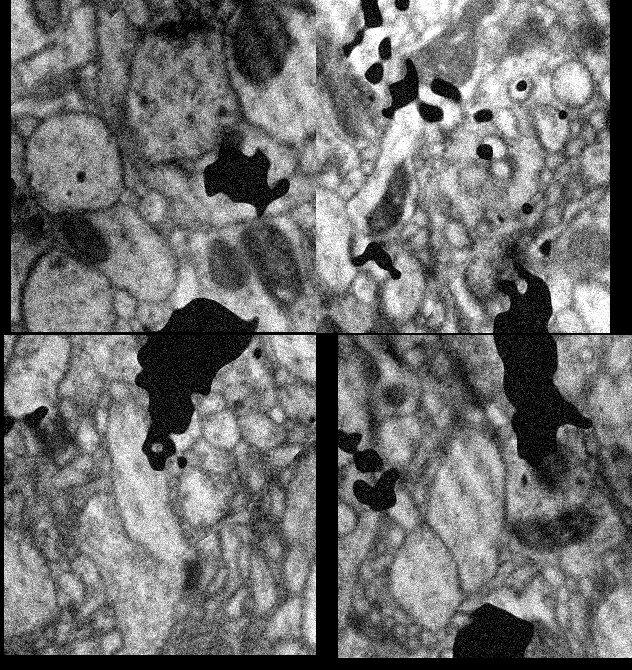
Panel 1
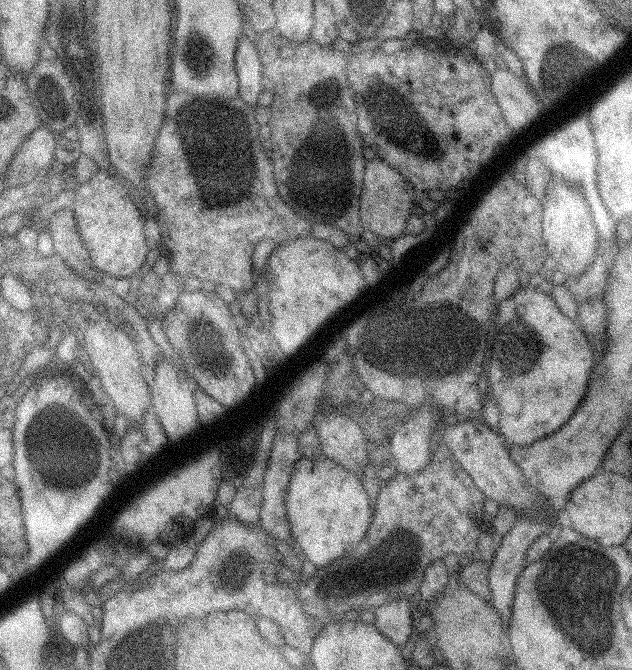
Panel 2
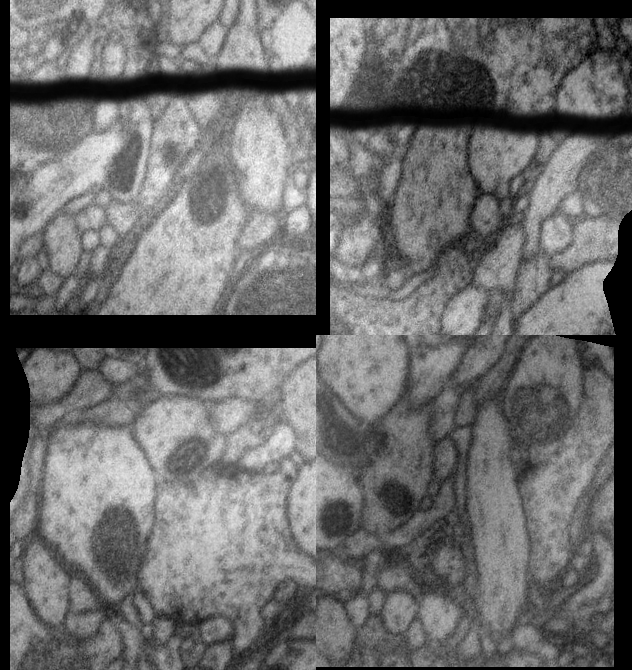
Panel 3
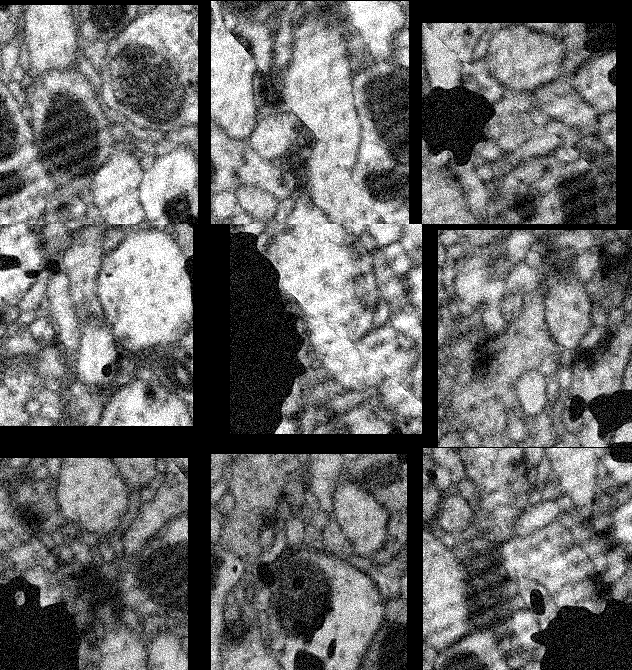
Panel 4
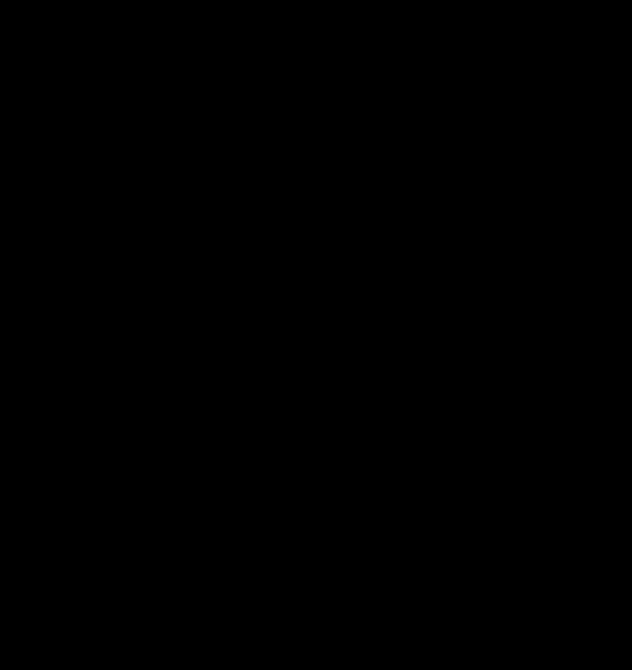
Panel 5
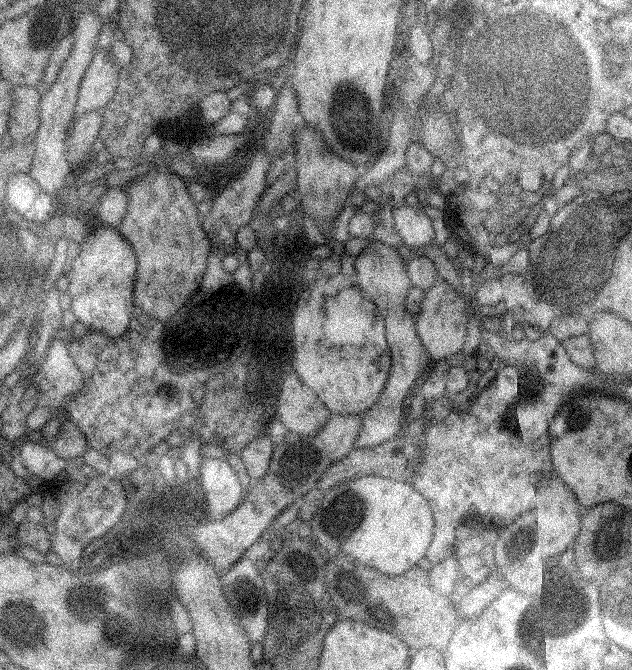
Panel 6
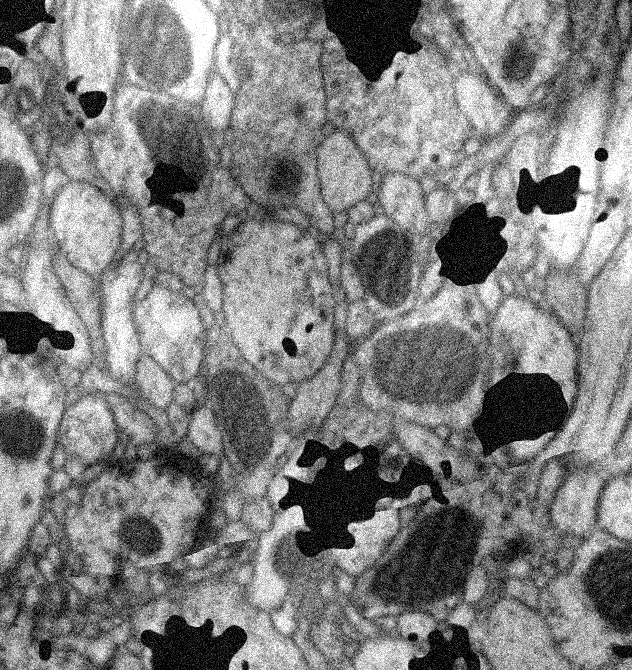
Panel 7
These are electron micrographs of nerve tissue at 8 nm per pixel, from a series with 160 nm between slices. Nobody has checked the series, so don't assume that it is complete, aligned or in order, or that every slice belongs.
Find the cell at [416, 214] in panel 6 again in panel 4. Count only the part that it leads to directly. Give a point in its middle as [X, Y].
[384, 228]

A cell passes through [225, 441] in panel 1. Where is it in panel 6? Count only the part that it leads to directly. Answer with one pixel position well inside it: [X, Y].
[256, 456]

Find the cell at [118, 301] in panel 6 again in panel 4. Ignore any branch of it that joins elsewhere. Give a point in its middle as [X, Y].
[91, 493]

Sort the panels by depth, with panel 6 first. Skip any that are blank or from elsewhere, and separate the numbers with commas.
6, 3, 1, 4, 2, 7

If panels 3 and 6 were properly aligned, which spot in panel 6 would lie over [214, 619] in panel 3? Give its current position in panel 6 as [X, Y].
[452, 392]

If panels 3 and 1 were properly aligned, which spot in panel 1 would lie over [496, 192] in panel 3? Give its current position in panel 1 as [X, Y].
[416, 538]

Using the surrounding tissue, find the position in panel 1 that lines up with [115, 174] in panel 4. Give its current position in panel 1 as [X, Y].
[320, 197]

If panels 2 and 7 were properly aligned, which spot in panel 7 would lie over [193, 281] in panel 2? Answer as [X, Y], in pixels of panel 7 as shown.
[162, 276]

